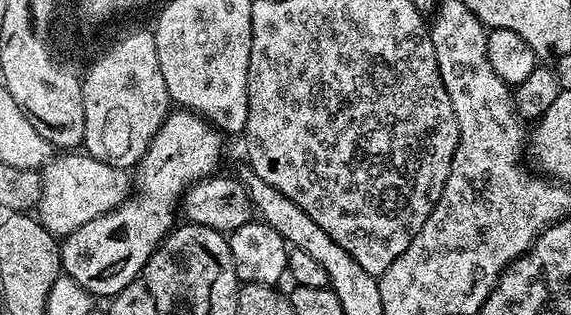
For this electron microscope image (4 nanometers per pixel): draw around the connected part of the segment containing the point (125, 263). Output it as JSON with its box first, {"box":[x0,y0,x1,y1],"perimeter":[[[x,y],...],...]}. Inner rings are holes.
{"box":[59,108,225,296],"perimeter":[[[182,108],[168,113],[157,136],[153,136],[145,156],[139,165],[134,167],[131,197],[126,198],[121,205],[113,208],[105,216],[97,216],[97,220],[81,224],[81,228],[77,228],[62,239],[59,252],[62,273],[68,278],[77,280],[77,284],[81,284],[93,296],[99,294],[114,296],[121,293],[139,275],[149,256],[176,225],[175,214],[177,218],[183,193],[195,182],[200,182],[202,178],[210,178],[218,171],[215,169],[218,168],[219,157],[223,154],[223,141],[225,141],[224,135],[198,114],[192,114],[191,111]]]}

